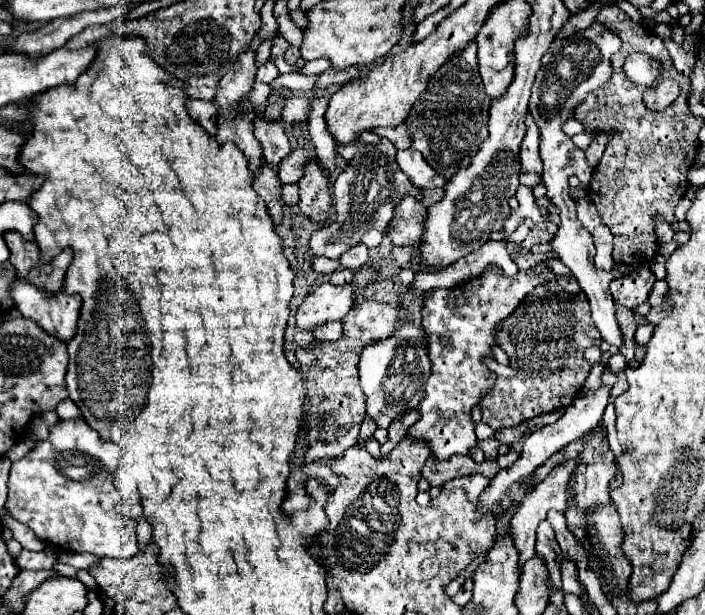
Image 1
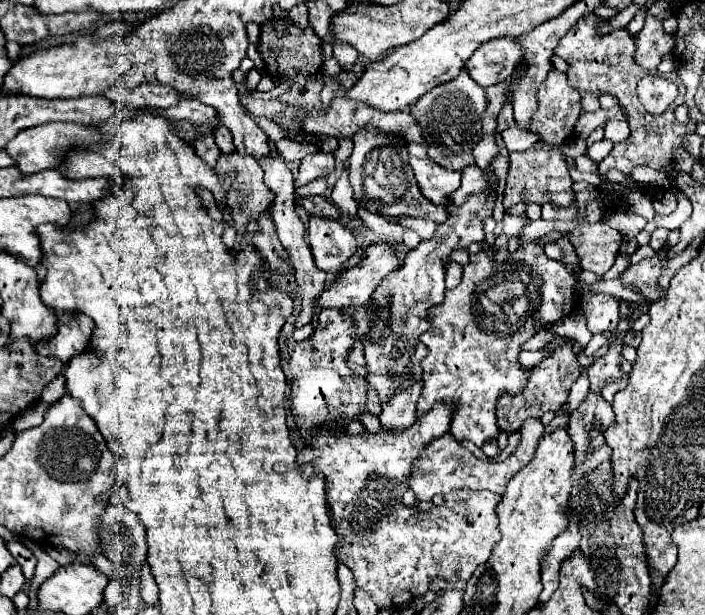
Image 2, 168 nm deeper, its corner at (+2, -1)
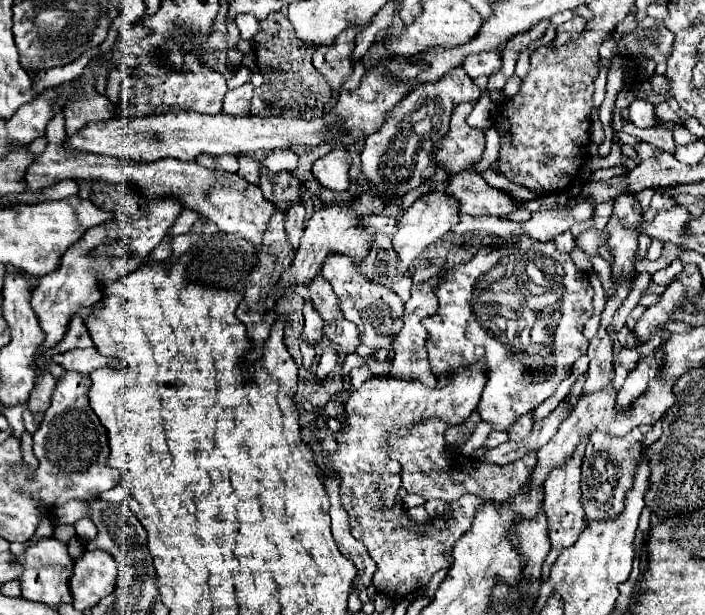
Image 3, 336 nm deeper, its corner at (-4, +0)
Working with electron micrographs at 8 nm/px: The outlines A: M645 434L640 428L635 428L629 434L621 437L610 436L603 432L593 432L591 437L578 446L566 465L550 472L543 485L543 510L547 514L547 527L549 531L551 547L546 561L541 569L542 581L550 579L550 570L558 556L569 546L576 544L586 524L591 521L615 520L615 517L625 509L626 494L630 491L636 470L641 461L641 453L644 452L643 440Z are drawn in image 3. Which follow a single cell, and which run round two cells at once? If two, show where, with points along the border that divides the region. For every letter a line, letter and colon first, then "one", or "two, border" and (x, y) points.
A: two, border (586, 442), (580, 463), (580, 503), (586, 523)

